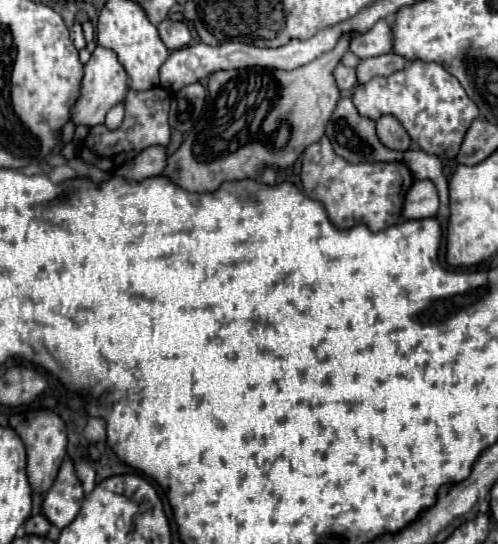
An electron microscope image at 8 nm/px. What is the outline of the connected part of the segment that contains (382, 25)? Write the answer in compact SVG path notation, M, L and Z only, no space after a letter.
M380 20L368 32L358 34L352 40L350 50L358 58L372 58L372 56L380 56L380 54L392 52L392 46L394 46L392 20Z

